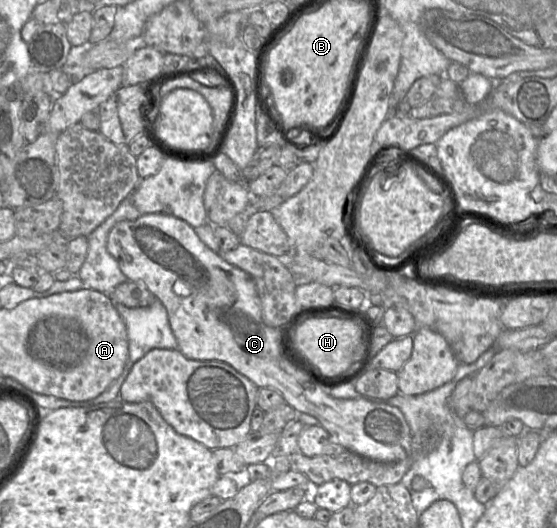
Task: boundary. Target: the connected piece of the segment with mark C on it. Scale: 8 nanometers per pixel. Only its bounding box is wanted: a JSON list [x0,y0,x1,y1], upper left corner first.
[107,214,412,463]

